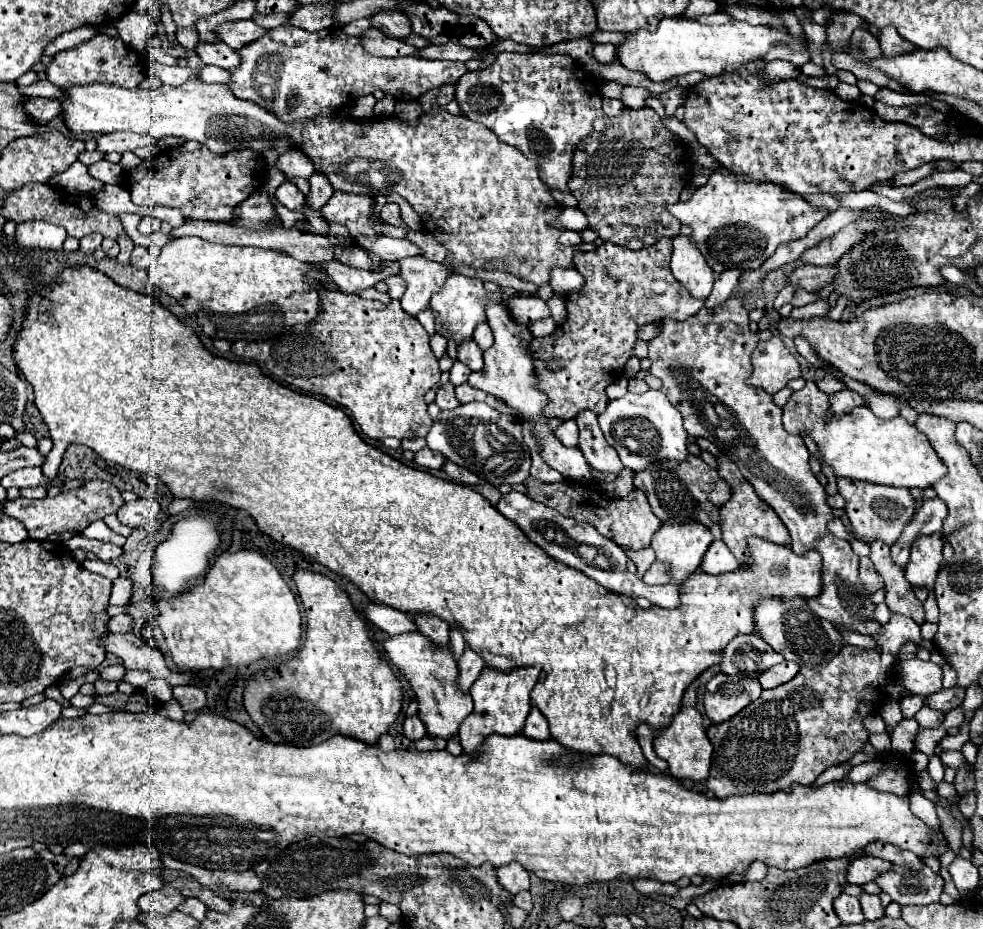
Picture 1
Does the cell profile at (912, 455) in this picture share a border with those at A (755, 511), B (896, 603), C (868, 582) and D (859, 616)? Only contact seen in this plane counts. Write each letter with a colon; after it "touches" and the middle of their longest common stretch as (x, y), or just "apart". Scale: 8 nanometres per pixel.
A: apart
B: apart
C: apart
D: touches (783, 425)

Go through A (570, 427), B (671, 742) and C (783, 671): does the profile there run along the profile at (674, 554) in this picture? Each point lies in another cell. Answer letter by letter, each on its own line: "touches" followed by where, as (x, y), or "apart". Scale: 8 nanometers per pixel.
A: apart
B: apart
C: apart

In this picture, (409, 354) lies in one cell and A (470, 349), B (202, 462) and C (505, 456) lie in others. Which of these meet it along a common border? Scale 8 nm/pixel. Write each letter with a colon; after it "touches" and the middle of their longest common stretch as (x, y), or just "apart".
A: apart
B: touches (285, 385)
C: touches (430, 427)

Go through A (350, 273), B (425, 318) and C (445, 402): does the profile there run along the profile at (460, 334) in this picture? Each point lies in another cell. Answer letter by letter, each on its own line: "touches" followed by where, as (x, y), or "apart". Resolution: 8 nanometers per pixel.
A: apart
B: touches (434, 318)
C: apart

